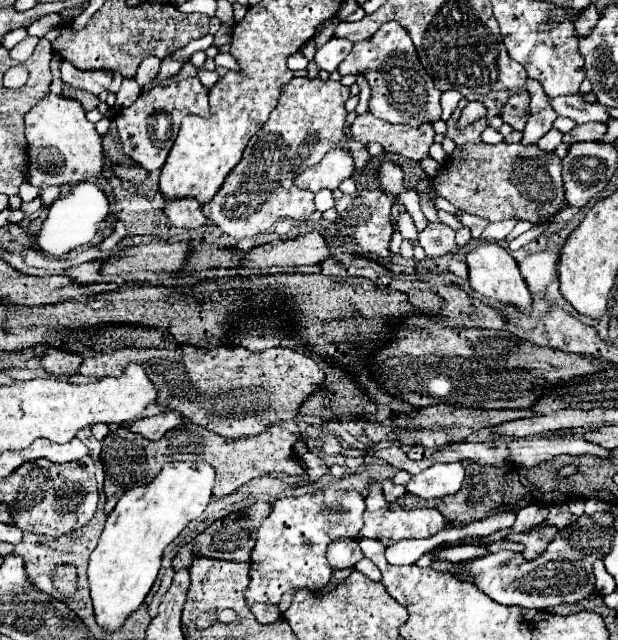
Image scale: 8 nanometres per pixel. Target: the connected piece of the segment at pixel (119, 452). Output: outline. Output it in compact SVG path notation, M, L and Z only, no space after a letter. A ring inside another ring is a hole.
M187 423L181 429L167 431L159 441L149 441L139 433L127 429L127 425L119 425L115 431L109 431L109 435L103 439L103 451L101 451L101 463L105 467L103 489L107 495L105 511L107 513L113 511L115 503L125 493L125 489L147 485L149 481L153 481L167 461L205 461L213 465L217 471L217 481L213 487L215 497L227 495L239 485L247 483L249 479L269 473L305 475L305 469L293 451L295 441L297 437L281 425L271 425L263 433L247 439L223 439L221 435L215 435L201 425Z

